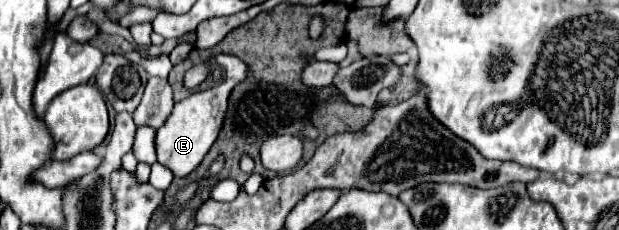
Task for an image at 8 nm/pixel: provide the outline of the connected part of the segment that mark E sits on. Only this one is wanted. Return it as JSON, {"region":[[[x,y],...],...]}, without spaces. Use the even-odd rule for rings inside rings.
{"region":[[[219,54],[209,64],[199,64],[195,68],[191,68],[185,74],[185,80],[183,80],[185,86],[193,88],[193,86],[201,84],[209,76],[209,66],[221,66],[223,68],[223,80],[217,86],[213,86],[213,88],[209,88],[205,92],[195,92],[195,94],[183,98],[181,102],[177,102],[175,108],[173,108],[173,112],[171,112],[171,116],[161,126],[161,130],[157,130],[157,136],[155,136],[157,160],[163,166],[167,166],[179,178],[187,176],[189,172],[193,172],[201,164],[201,160],[205,158],[205,154],[209,152],[209,148],[213,146],[213,142],[217,140],[217,136],[219,136],[219,132],[223,128],[229,94],[231,94],[231,90],[237,84],[241,84],[247,78],[247,72],[249,72],[249,68],[237,56]]]}

